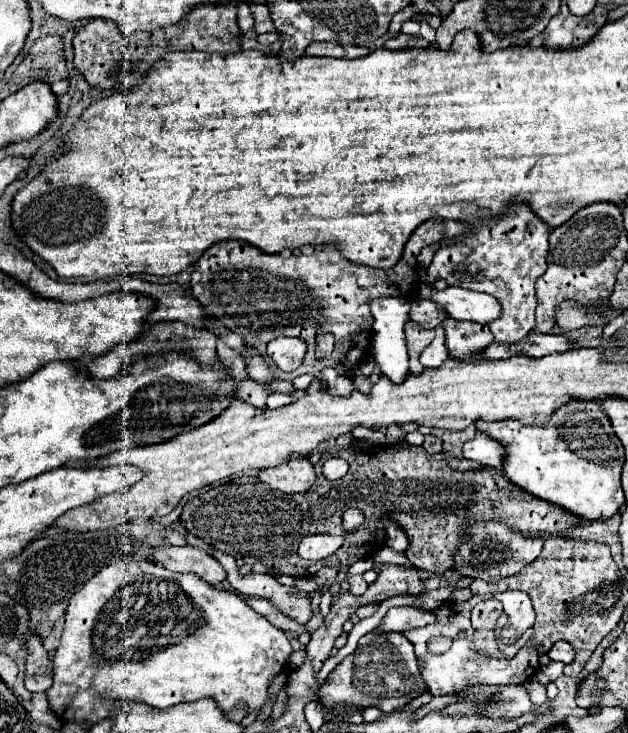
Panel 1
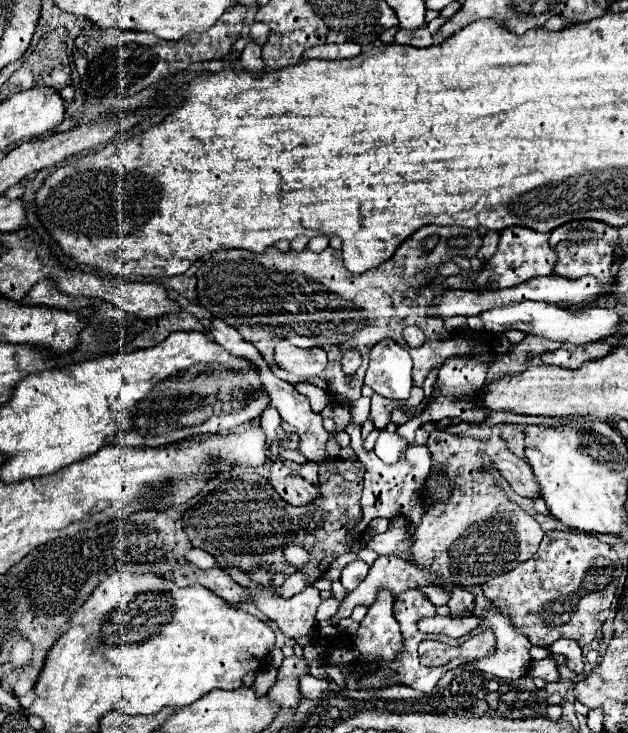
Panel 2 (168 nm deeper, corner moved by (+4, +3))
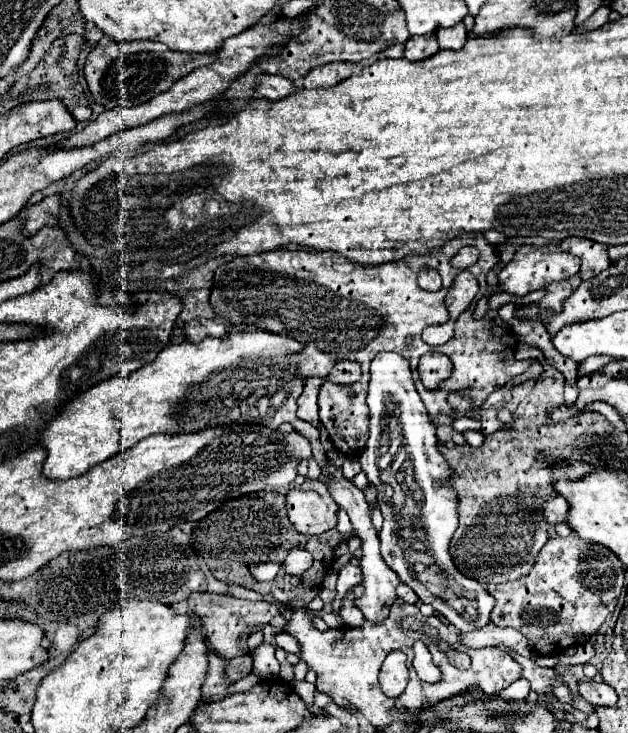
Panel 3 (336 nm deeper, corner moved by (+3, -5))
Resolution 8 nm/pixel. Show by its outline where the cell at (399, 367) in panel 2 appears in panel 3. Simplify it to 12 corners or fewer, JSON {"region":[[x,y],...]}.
{"region":[[400,354],[372,360],[384,562],[458,630],[494,598],[448,552],[450,468]]}

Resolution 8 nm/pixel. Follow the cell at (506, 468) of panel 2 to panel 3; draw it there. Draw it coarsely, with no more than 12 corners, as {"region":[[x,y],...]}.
{"region":[[562,496],[542,502],[542,516],[550,524],[564,522],[568,502]]}

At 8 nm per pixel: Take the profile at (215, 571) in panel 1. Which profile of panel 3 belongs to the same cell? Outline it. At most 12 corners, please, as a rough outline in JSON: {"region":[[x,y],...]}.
{"region":[[192,592],[190,612],[208,644],[226,658],[282,612],[280,602],[250,602],[228,594]]}

